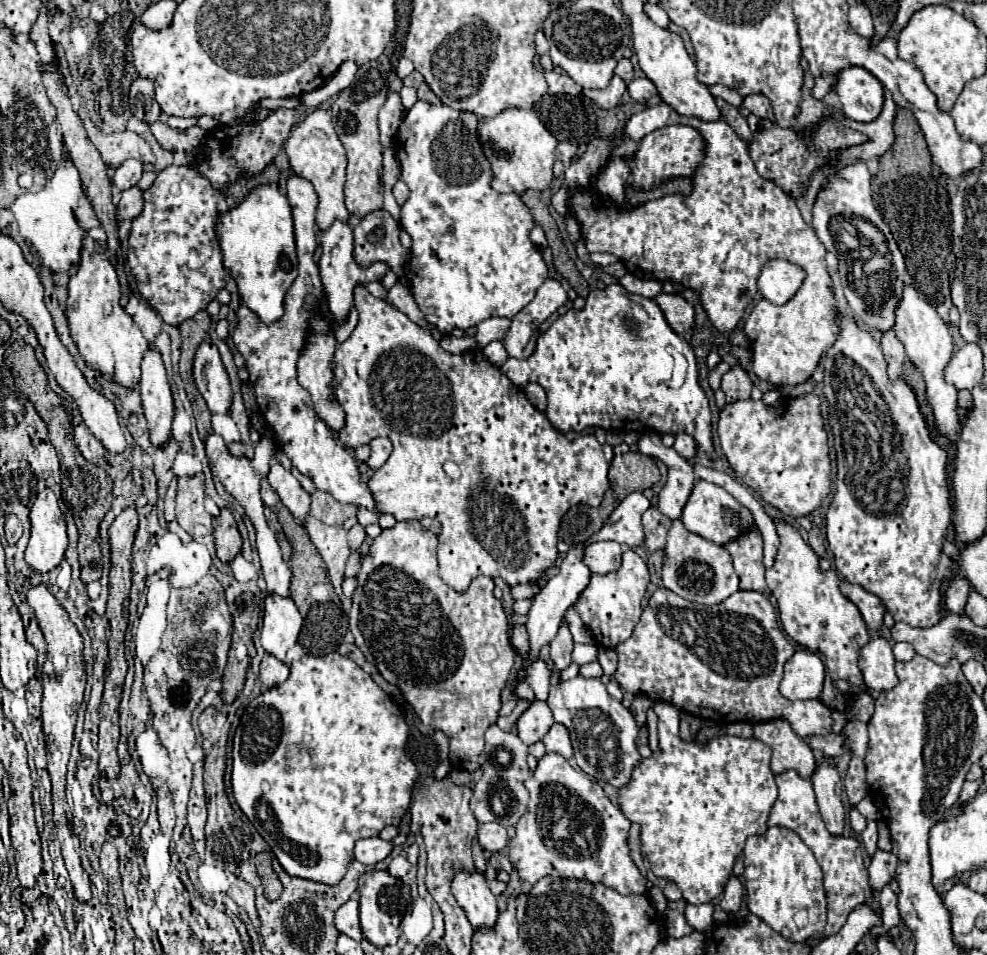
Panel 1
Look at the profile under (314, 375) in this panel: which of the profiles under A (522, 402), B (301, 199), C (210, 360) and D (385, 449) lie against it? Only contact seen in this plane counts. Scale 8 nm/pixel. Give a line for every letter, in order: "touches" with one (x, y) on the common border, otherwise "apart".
A: touches (333, 390)
B: touches (297, 369)
C: apart
D: apart

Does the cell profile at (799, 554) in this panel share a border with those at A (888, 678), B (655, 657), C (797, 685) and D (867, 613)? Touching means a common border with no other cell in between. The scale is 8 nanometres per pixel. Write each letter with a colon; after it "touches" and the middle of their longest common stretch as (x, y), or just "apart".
A: touches (858, 665)
B: touches (780, 624)
C: touches (820, 658)
D: touches (855, 605)

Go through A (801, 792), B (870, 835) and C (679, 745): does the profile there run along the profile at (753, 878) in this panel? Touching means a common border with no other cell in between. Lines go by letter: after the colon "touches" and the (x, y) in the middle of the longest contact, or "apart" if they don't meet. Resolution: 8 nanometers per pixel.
A: touches (817, 863)
B: apart
C: touches (753, 835)

